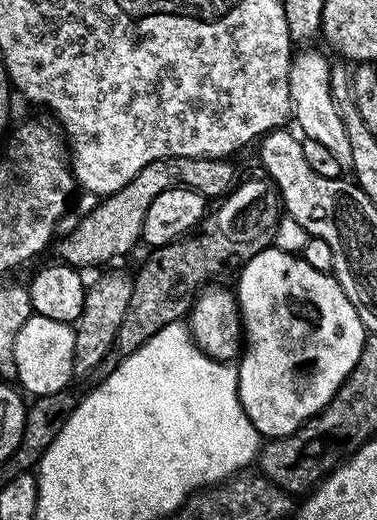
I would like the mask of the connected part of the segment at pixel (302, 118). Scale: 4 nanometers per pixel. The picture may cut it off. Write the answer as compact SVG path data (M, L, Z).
M298 51L293 58L293 65L289 71L291 82L291 102L293 103L292 119L297 120L301 127L300 135L307 140L320 142L327 146L335 158L343 166L351 165L351 142L347 139L347 126L343 126L343 118L331 98L331 86L329 85L330 61L325 61L317 52Z

